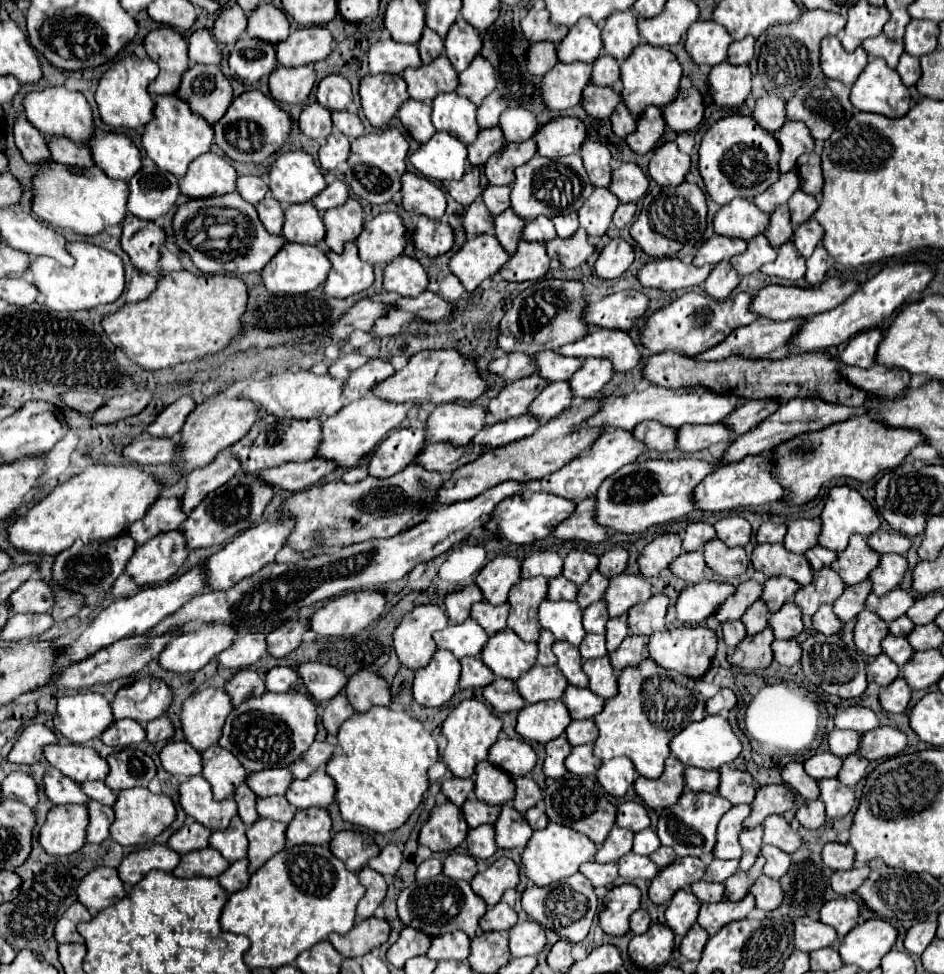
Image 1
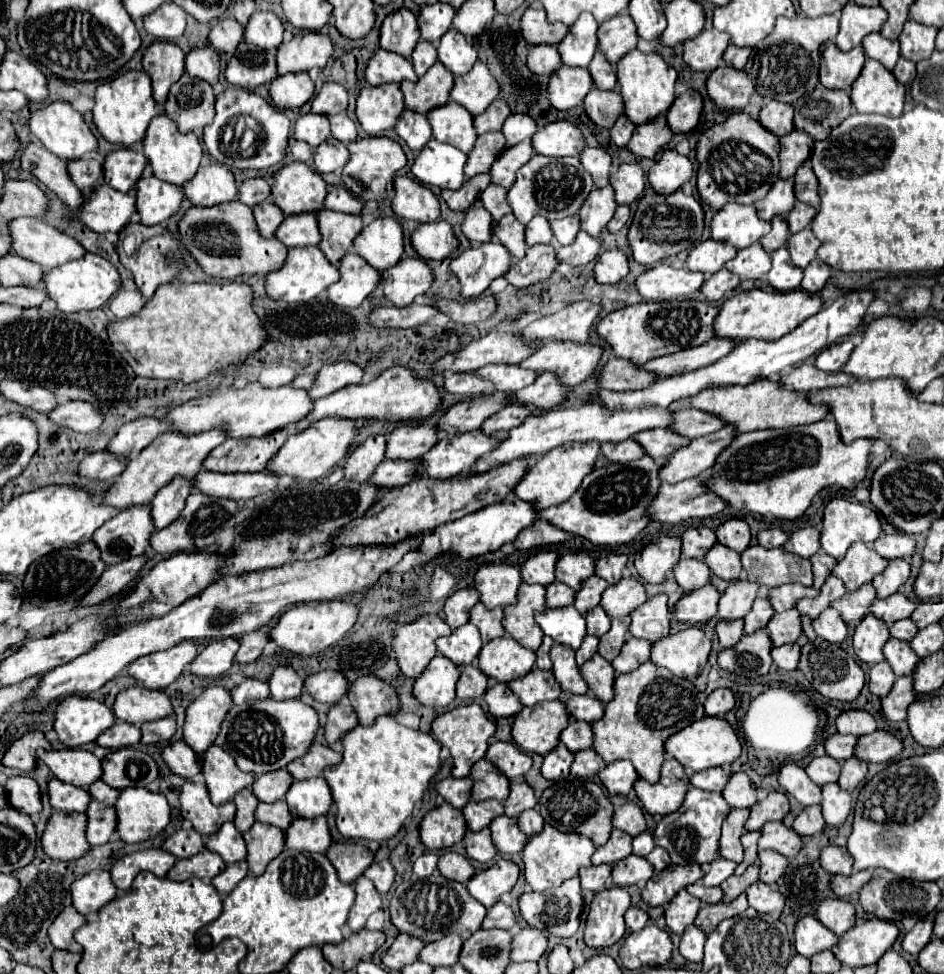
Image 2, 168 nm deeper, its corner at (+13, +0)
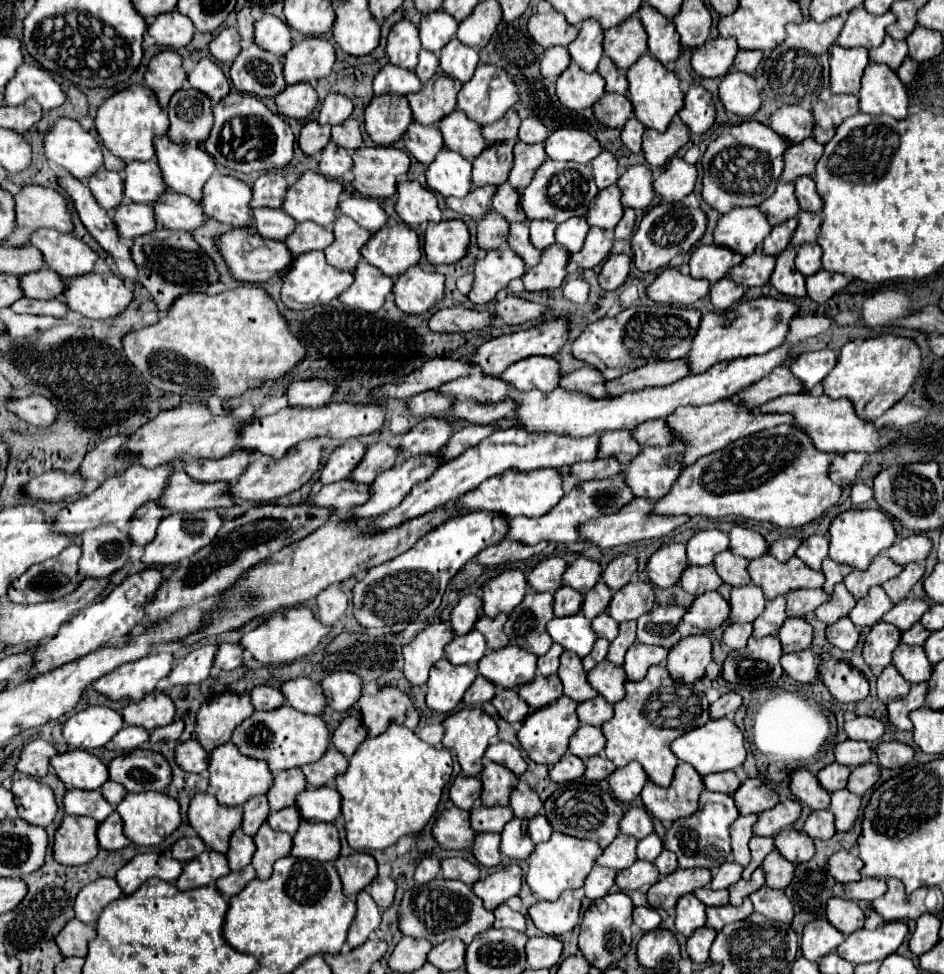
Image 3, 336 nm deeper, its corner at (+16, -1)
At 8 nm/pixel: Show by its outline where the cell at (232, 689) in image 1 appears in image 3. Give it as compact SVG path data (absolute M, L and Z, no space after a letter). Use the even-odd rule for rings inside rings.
M266 685L254 687L250 691L250 699L256 711L270 711L284 703L284 697L280 695L280 691L276 687L266 687Z

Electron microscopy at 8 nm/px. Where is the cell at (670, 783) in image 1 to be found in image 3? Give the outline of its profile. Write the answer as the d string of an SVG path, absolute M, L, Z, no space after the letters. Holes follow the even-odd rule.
M678 763L670 787L656 787L648 781L642 789L646 809L662 823L672 823L684 815L692 815L698 807L698 795L704 789L702 777L688 763Z

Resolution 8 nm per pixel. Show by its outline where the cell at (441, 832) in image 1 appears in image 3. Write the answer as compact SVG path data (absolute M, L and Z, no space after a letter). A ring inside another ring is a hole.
M452 807L438 815L432 835L442 849L466 849L474 843L476 833L470 827L470 813Z

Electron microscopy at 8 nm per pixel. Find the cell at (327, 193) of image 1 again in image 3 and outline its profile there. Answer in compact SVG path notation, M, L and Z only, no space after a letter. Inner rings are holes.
M360 195L340 201L338 209L340 209L340 213L352 217L360 227L368 229L370 233L378 231L388 221L388 217L382 211L382 207L378 205L378 201L368 199L368 197L360 197Z

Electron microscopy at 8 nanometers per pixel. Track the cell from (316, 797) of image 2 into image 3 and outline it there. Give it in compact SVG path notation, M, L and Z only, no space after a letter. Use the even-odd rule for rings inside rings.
M330 785L306 787L296 795L296 807L306 821L334 821L340 815L340 793Z

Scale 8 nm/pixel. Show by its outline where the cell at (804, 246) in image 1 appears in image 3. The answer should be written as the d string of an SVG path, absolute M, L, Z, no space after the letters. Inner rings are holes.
M816 241L814 243L804 243L796 251L796 269L804 277L810 277L822 267L820 257L822 257L822 249L820 249L820 245Z

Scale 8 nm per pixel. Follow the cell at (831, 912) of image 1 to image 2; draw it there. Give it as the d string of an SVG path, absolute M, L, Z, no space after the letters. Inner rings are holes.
M827 898L817 908L817 918L833 930L837 936L843 936L855 924L855 908L847 900Z

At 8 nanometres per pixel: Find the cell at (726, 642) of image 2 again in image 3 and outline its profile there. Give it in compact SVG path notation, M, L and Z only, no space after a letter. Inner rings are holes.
M730 623L722 633L722 643L728 645L730 649L740 649L746 647L750 635L752 635L752 623L744 623L744 625Z

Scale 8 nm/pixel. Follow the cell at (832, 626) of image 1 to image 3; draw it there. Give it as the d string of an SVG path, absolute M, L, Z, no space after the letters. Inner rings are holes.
M840 617L836 623L826 627L826 637L828 637L830 645L850 651L858 643L860 631L858 631L858 627L854 627L854 623L848 617Z

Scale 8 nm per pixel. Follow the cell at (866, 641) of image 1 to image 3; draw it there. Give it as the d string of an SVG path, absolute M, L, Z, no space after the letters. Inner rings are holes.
M878 621L876 625L870 627L866 635L862 657L874 671L882 671L886 665L890 665L892 661L890 655L898 647L898 643L900 643L900 631L890 623Z

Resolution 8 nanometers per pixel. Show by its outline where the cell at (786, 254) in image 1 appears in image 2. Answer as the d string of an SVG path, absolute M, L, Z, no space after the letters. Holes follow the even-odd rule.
M787 248L775 250L771 254L771 258L773 258L773 268L767 274L769 284L779 292L789 292L789 290L799 288L801 280L803 280L803 270L799 270L797 266L791 264L789 250Z

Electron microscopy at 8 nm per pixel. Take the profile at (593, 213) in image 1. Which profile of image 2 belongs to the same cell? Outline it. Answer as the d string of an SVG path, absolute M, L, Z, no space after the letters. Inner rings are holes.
M611 186L593 190L581 208L581 230L585 230L591 236L599 236L599 232L613 218L615 208L617 202L613 198Z

